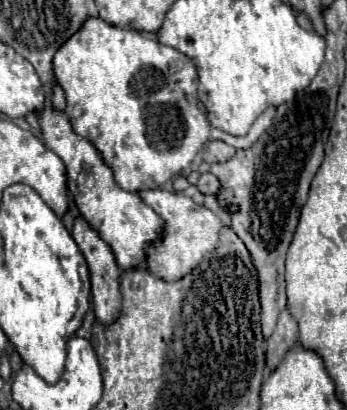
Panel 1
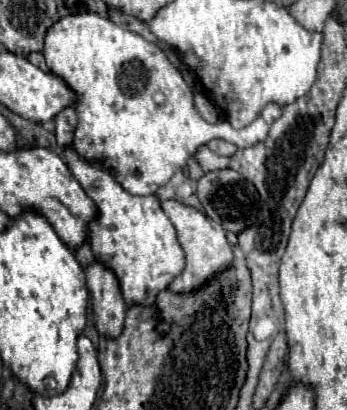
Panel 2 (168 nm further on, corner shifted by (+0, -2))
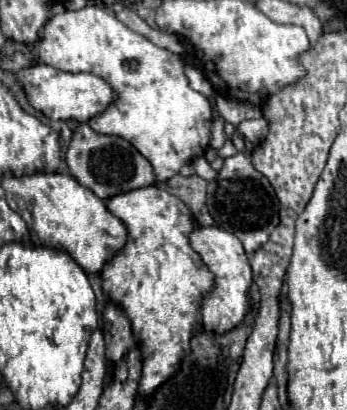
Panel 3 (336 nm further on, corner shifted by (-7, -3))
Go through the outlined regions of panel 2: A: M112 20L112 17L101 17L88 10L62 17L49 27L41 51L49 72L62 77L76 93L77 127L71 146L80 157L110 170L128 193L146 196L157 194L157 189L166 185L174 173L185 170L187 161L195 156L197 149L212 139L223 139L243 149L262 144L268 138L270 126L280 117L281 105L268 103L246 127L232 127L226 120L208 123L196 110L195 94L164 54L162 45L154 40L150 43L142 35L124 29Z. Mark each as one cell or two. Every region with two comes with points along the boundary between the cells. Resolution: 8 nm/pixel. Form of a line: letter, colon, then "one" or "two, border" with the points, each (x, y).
A: one

